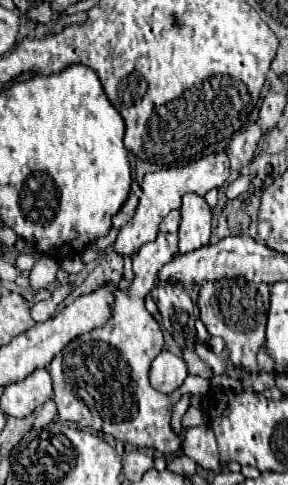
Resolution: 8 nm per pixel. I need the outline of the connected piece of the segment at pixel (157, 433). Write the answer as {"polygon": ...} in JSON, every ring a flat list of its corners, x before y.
{"polygon":[[159,232,153,242,143,244,133,256,133,280,131,280,129,288,125,292,117,290,113,296,109,322,71,340,61,352,61,368,59,370,53,370,53,362,51,362,49,374,53,378,53,394,55,394,55,404,57,404,61,420,75,422,81,428,89,428,93,432,111,434,115,440,129,442,141,450,151,448,161,454,177,454,181,450,181,436,175,434,171,428,171,410,183,394,209,394,211,382,201,376,189,376,187,382,179,390,175,390,171,394,163,394,163,392,157,392,149,384,149,378,147,378,149,366,155,356,159,354,159,350,163,350,163,334,161,334,161,328,155,322,155,318,145,308,145,294,155,284,159,270,167,262,171,262,175,258,175,254,177,254,177,234]]}

